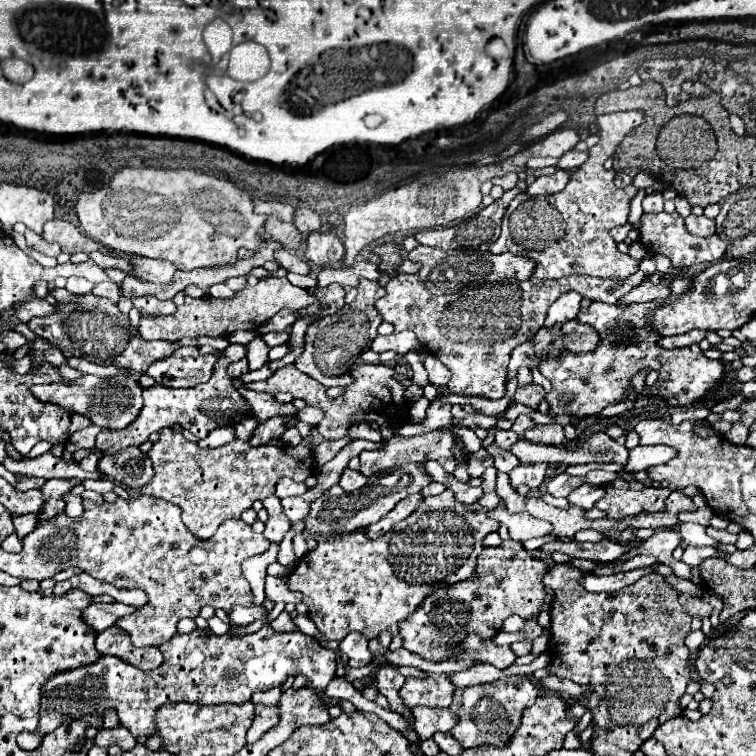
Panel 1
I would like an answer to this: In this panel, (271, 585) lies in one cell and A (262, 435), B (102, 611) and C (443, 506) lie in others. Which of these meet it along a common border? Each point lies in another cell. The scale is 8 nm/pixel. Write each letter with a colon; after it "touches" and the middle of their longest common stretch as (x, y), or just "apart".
A: apart
B: apart
C: touches (295, 590)

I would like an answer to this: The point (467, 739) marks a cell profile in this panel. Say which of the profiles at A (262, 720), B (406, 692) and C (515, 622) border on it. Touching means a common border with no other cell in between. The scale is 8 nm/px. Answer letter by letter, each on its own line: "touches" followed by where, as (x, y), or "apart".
A: apart
B: touches (452, 697)
C: apart

